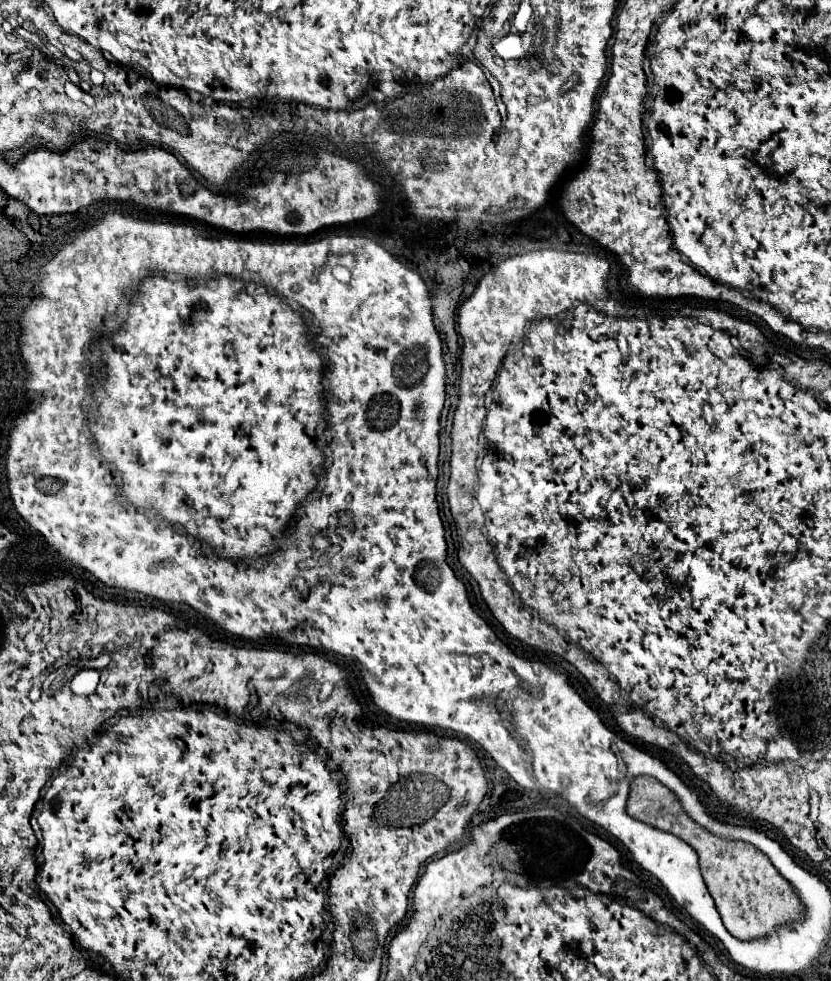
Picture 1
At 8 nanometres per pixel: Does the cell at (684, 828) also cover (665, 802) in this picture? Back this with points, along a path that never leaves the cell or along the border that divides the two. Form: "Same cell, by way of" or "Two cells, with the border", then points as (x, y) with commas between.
Same cell, by way of (678, 815)

